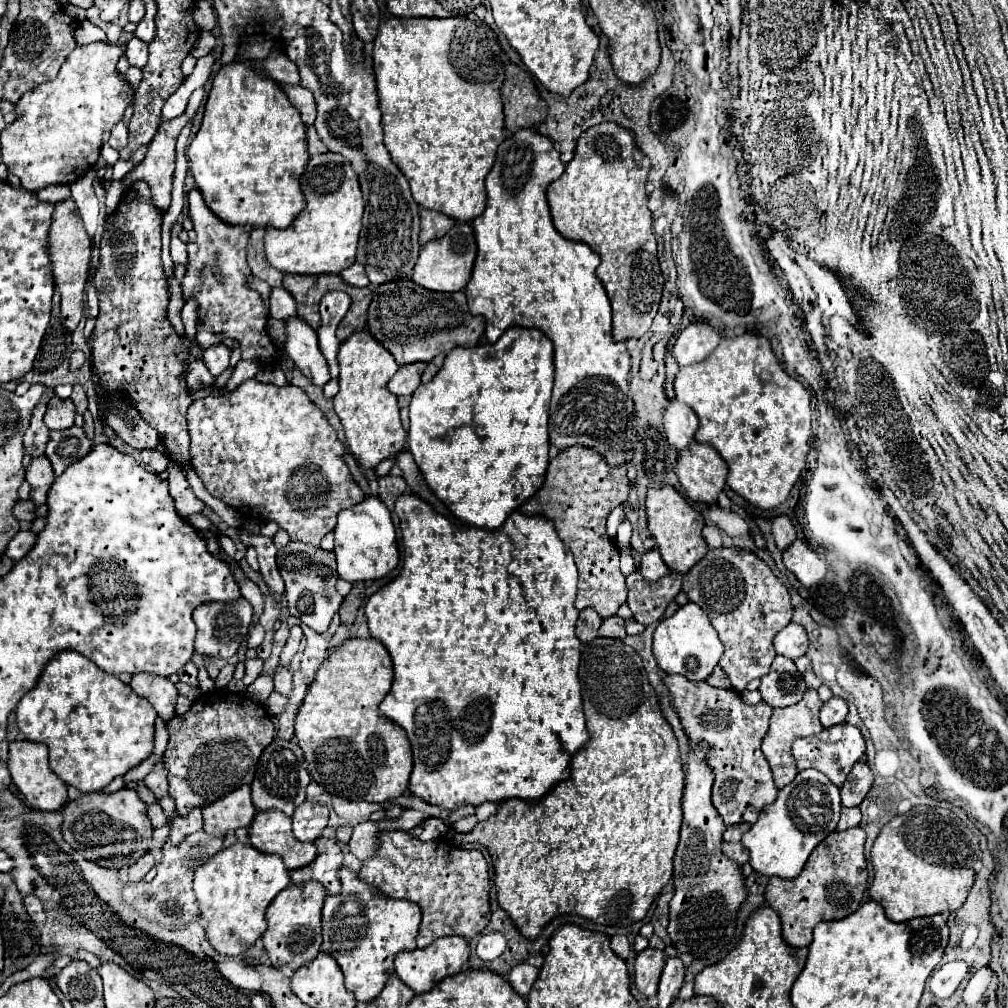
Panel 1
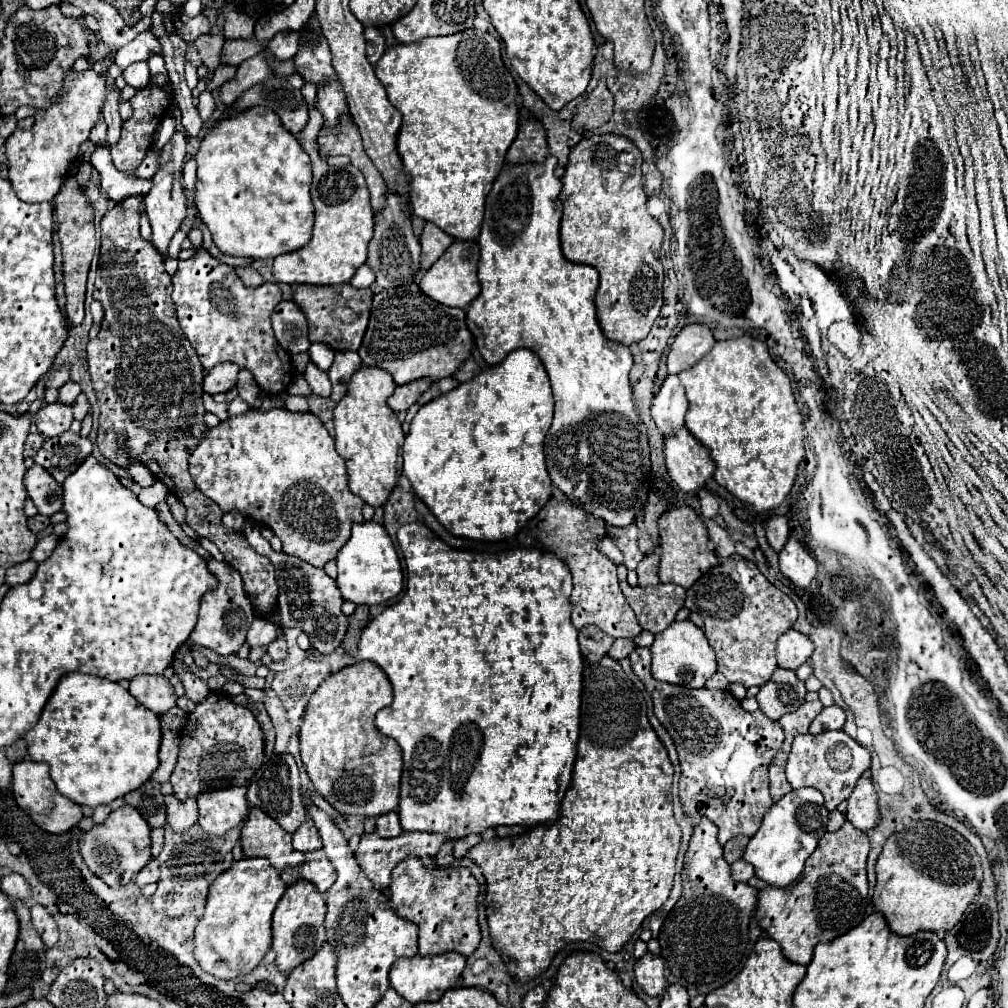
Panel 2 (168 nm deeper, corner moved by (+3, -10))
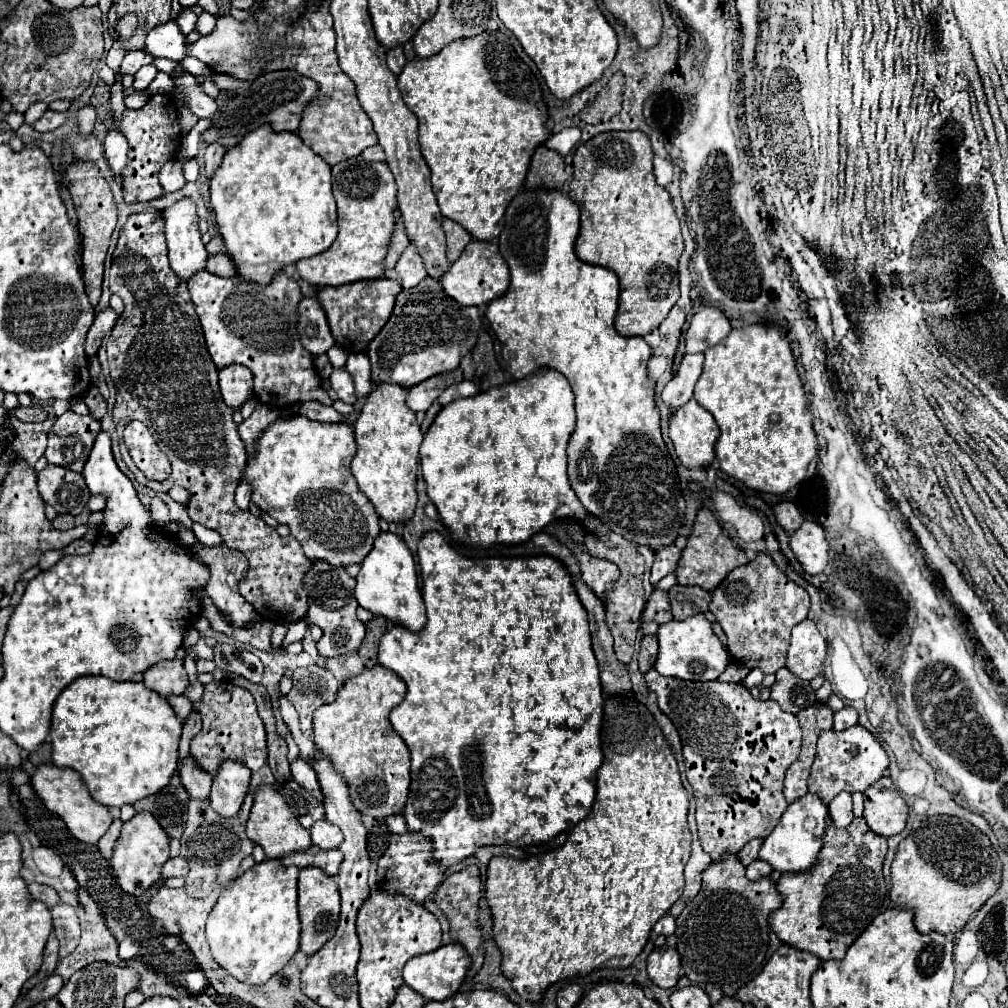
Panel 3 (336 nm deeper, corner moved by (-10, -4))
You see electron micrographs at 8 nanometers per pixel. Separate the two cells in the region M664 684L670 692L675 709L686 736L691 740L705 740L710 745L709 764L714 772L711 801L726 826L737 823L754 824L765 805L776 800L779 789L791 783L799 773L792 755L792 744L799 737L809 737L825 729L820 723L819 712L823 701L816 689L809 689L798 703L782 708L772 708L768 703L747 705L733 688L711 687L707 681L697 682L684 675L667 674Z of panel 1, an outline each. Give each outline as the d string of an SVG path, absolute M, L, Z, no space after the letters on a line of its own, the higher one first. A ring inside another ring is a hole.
M667 674L664 684L670 692L673 709L675 709L686 736L691 740L705 740L710 745L709 764L714 772L714 784L711 789L711 801L726 826L737 823L754 824L765 805L776 800L778 787L769 767L766 756L761 749L762 740L769 728L773 708L768 703L747 705L733 688L711 687L707 681L697 682L684 675Z
M807 688L807 691L804 692L802 699L798 703L787 705L787 707L773 708L769 728L764 740L762 740L761 749L771 768L778 790L791 783L799 773L792 755L792 744L794 744L794 741L799 739L799 737L816 735L821 733L822 729L825 729L819 718L822 704L823 701L821 701L817 690Z

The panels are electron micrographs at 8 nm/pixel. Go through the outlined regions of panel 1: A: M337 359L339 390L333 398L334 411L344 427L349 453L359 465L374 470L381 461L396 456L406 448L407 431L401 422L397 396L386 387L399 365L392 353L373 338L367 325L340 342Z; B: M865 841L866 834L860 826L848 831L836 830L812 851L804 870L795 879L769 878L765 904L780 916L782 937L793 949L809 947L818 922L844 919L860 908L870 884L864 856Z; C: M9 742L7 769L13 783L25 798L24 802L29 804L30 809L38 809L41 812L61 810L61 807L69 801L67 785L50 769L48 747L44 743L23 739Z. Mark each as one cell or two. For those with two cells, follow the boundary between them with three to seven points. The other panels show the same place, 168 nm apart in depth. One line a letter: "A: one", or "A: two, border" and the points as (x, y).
A: one
B: one
C: one

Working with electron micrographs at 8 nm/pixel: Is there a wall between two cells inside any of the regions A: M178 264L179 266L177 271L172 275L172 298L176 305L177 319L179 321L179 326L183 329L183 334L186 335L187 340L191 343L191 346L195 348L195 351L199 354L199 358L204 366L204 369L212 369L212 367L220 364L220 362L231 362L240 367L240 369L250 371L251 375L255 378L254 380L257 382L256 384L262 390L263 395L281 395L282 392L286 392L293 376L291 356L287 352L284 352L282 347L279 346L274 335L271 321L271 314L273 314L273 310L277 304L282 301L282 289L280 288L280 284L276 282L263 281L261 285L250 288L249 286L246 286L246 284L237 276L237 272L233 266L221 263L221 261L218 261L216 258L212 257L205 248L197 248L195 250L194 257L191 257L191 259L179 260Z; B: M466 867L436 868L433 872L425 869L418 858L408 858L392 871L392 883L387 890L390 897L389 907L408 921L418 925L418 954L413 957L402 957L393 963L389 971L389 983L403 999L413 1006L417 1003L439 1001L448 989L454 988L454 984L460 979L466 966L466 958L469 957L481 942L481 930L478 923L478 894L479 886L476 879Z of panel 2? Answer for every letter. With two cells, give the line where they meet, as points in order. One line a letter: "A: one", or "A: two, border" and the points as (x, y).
A: one
B: two, border (418, 954), (425, 955), (453, 950), (466, 957)

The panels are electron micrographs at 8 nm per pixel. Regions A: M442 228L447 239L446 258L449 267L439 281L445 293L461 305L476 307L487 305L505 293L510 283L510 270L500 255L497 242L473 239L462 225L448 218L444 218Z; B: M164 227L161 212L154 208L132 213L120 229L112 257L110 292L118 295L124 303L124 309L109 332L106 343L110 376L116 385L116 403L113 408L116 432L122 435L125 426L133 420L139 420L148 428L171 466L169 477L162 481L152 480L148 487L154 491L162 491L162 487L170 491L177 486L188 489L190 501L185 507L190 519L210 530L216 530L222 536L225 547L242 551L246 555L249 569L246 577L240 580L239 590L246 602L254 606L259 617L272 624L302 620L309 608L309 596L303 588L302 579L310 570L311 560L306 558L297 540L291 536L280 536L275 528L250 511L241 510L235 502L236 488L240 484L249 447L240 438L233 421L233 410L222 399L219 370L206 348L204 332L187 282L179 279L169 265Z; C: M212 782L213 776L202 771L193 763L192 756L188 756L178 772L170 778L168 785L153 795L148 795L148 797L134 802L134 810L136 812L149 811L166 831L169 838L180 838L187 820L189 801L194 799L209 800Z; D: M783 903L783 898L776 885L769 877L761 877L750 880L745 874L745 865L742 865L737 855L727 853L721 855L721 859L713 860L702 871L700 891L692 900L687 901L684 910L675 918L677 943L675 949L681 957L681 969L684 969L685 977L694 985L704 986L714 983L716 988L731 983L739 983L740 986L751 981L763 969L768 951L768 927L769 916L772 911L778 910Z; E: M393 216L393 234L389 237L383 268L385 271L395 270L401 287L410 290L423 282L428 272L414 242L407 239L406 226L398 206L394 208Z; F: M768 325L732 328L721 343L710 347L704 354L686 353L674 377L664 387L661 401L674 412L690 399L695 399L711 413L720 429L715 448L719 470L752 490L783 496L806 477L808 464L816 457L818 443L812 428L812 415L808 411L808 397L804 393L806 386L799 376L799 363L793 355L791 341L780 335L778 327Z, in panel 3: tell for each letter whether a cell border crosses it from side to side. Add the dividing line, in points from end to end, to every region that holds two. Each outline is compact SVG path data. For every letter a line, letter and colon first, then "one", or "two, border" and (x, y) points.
A: two, border (473, 240), (461, 252), (449, 264)
B: one
C: two, border (177, 773), (179, 781), (191, 799)
D: one
E: two, border (409, 241), (399, 254), (394, 265), (395, 269)
F: two, border (704, 354), (701, 373), (692, 389), (693, 398)

